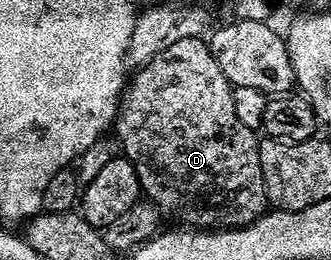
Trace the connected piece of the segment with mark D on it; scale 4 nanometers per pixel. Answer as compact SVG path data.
M203 36L191 37L190 39L178 39L178 43L170 43L170 47L166 47L166 51L162 51L158 55L154 55L154 59L150 59L144 65L139 66L135 70L136 73L131 74L130 80L127 82L126 88L121 92L120 99L118 102L118 108L116 111L116 120L114 122L114 133L116 129L115 140L118 142L120 140L120 145L122 148L123 156L127 157L128 162L134 167L134 171L138 175L140 180L140 188L142 190L143 196L147 198L149 202L156 206L161 214L166 218L173 217L176 223L179 223L184 227L195 227L197 229L238 229L241 225L248 225L251 221L256 221L259 217L263 217L266 210L269 208L268 196L266 195L266 187L264 186L264 180L262 179L262 163L260 162L260 141L258 140L257 130L246 127L246 123L241 123L238 120L238 114L234 112L234 95L232 94L233 85L228 82L226 75L222 75L222 67L218 67L216 62L216 57L212 53L211 44Z

